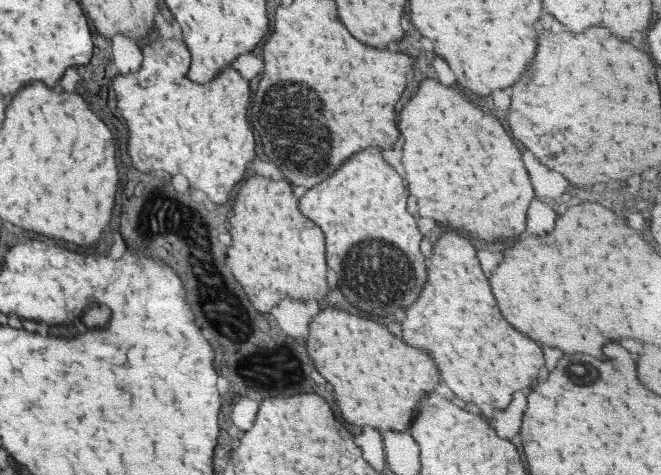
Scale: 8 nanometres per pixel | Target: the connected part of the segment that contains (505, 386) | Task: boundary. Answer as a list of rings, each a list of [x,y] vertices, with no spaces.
[[[446,232],[438,240],[428,266],[428,282],[422,296],[406,310],[402,330],[404,342],[428,350],[446,386],[458,398],[482,402],[484,416],[504,410],[512,402],[512,394],[528,388],[544,366],[542,348],[502,318],[474,246],[454,232]]]

